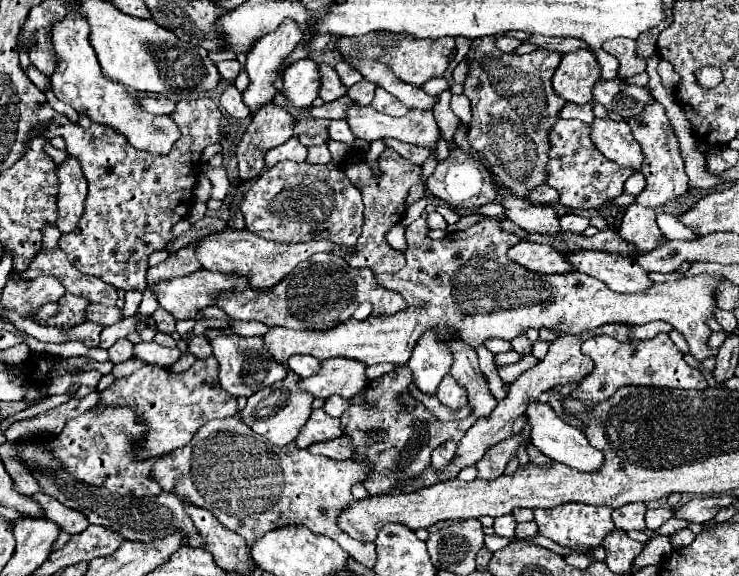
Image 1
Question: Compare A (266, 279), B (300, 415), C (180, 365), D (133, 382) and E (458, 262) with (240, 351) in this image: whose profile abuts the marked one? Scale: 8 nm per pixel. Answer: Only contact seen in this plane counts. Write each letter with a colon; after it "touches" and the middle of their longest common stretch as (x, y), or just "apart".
A: apart
B: touches (270, 383)
C: apart
D: touches (218, 377)
E: touches (269, 354)

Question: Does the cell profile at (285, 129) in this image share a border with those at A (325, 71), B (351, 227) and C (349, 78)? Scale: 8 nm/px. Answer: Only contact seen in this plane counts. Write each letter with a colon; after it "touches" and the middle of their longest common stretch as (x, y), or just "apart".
A: apart
B: touches (257, 176)
C: apart

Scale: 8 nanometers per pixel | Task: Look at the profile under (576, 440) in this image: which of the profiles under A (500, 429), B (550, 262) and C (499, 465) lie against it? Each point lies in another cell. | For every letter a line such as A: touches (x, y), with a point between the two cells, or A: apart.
A: touches (526, 405)
B: apart
C: touches (530, 425)

